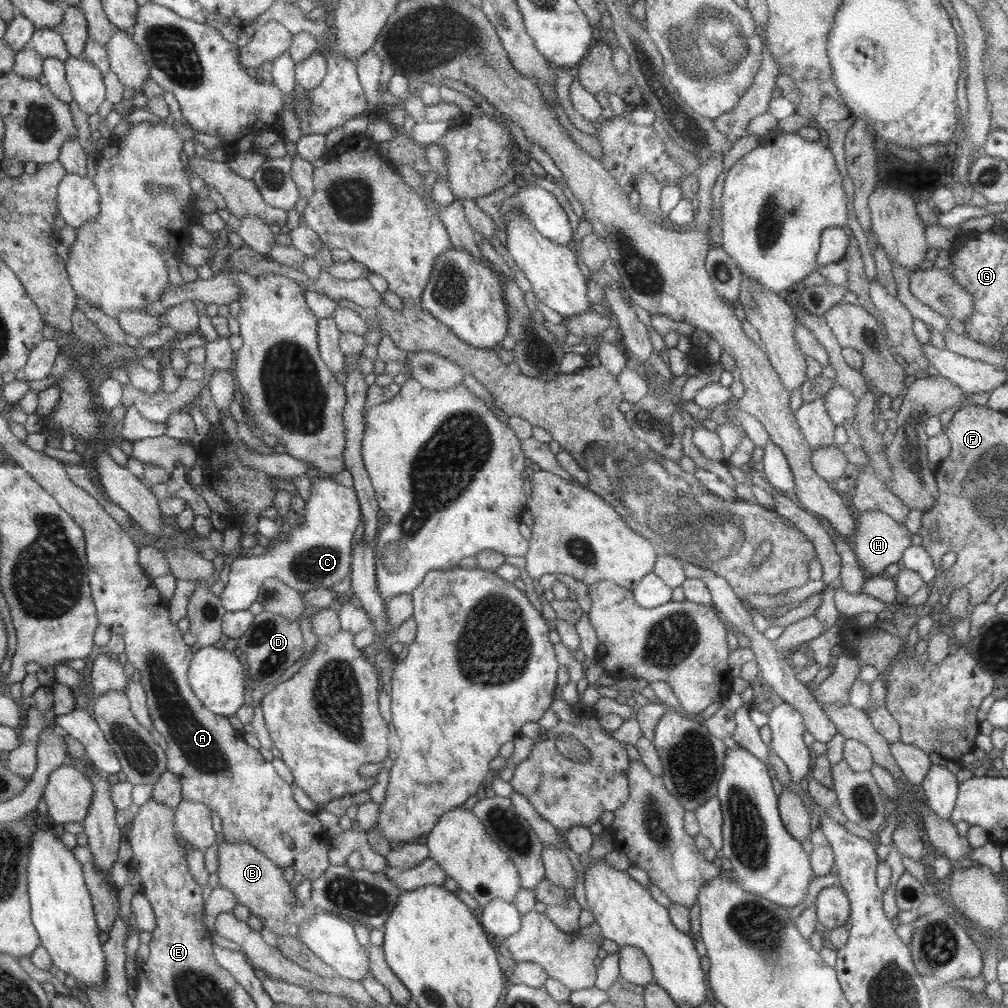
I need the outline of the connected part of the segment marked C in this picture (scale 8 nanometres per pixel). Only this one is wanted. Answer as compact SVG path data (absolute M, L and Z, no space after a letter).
M331 476L325 479L311 480L310 498L305 502L304 520L301 525L294 525L290 533L280 533L277 540L273 540L268 551L263 555L246 557L237 556L231 563L230 580L219 596L222 606L227 611L241 611L249 608L257 601L259 589L268 578L276 578L285 586L301 592L316 588L332 588L350 576L352 536L360 522L361 507L355 491L346 485L336 483Z

